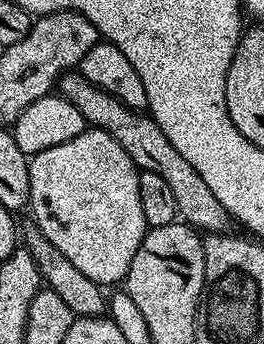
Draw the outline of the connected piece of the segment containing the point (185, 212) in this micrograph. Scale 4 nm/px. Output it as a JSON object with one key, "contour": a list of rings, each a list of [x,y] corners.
{"contour":[[[78,71],[60,76],[58,93],[70,103],[74,103],[78,111],[82,111],[84,120],[89,126],[111,135],[122,147],[122,151],[130,155],[137,169],[154,171],[154,175],[162,175],[162,179],[166,179],[166,184],[170,186],[170,191],[174,194],[179,220],[183,224],[191,225],[193,229],[204,235],[226,233],[233,228],[234,222],[232,216],[226,211],[226,207],[222,207],[222,203],[214,199],[214,191],[206,187],[202,175],[198,175],[198,171],[194,171],[194,167],[190,167],[190,163],[186,163],[186,159],[178,155],[174,143],[166,139],[166,131],[162,131],[162,127],[158,127],[158,123],[147,112],[126,107],[118,99],[114,99],[114,95],[94,87],[94,83],[90,83]]]}

